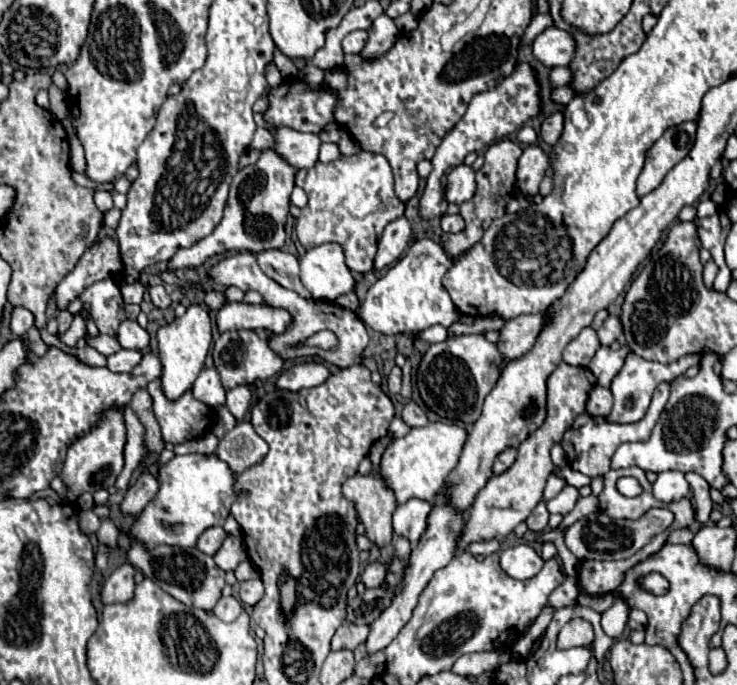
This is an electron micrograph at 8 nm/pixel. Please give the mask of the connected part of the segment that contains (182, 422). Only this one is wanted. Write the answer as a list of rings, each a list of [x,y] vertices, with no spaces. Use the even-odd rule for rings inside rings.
[[[158,379],[146,389],[152,397],[152,411],[160,423],[166,443],[178,445],[196,437],[204,437],[210,431],[214,413],[200,401],[194,401],[190,391],[186,391],[178,401],[166,401],[166,397],[162,397]]]

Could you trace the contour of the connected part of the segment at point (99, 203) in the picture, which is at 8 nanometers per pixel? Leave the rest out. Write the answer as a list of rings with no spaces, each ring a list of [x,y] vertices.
[[[96,191],[94,203],[102,213],[108,213],[112,209],[112,195],[108,191]]]

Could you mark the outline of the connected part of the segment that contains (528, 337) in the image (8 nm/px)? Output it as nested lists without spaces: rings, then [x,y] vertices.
[[[536,313],[536,315],[520,315],[514,319],[508,319],[504,327],[498,331],[500,339],[496,343],[498,351],[502,353],[502,367],[522,355],[526,355],[542,327],[546,325],[546,315]]]

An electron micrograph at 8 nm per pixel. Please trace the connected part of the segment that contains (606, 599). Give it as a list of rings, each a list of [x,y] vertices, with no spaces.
[[[580,593],[580,595],[578,595],[578,603],[580,603],[580,605],[586,605],[586,607],[592,607],[592,609],[598,611],[598,613],[604,613],[608,607],[612,607],[614,597],[612,597],[612,593],[606,593],[606,595]]]

